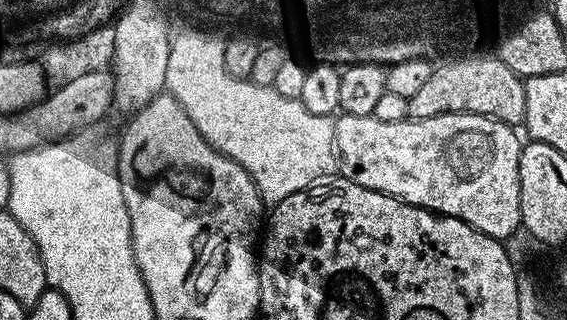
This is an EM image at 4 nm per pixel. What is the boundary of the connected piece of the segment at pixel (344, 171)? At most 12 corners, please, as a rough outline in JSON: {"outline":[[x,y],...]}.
{"outline":[[341,114],[341,176],[504,241],[517,128]]}

